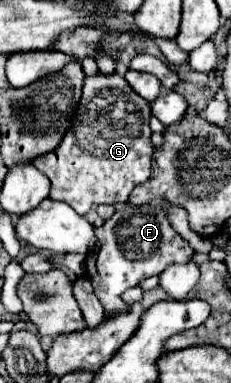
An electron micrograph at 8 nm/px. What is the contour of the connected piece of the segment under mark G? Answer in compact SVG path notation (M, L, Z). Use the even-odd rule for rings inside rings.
M118 74L112 76L94 76L84 80L84 94L78 104L78 114L74 114L72 128L66 132L62 144L50 152L50 156L40 156L34 160L34 166L46 174L52 182L50 198L66 202L78 214L88 214L92 204L114 204L128 202L128 196L136 184L142 184L152 174L152 152L150 142L150 104L142 100L132 88L126 86L126 80Z

